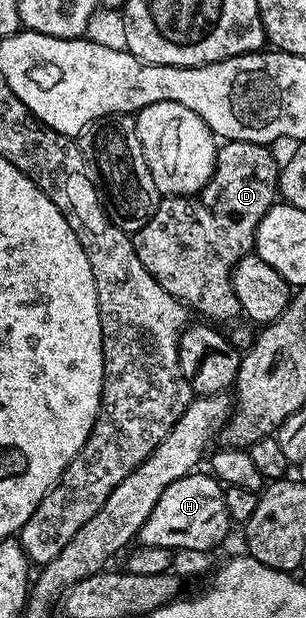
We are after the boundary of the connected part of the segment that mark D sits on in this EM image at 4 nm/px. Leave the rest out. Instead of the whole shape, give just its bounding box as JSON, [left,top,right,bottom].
[133,141,280,324]

